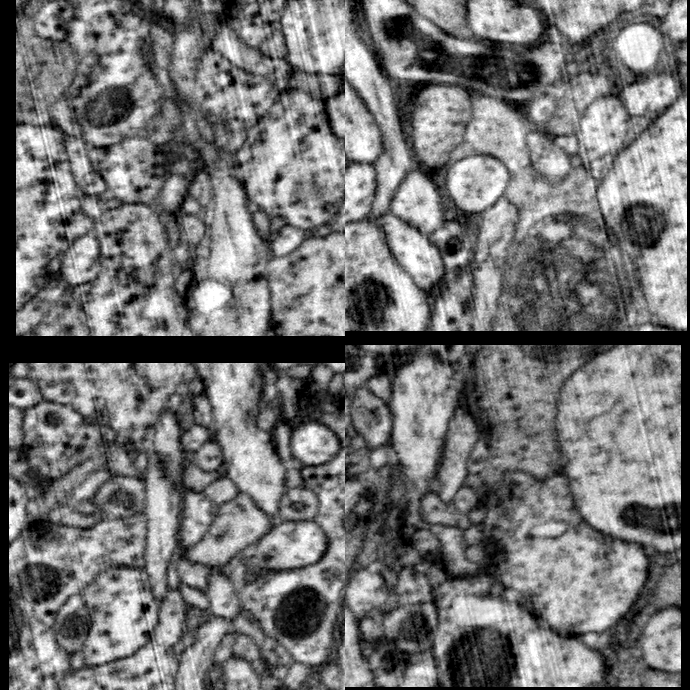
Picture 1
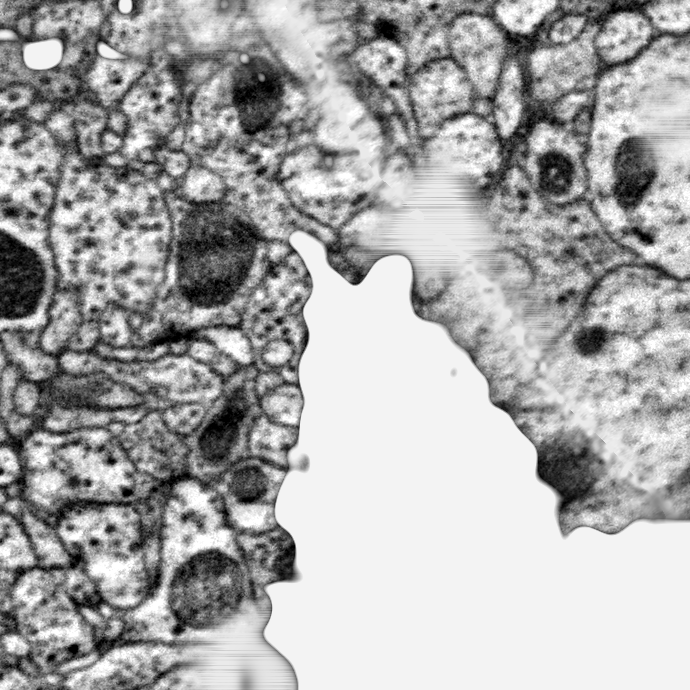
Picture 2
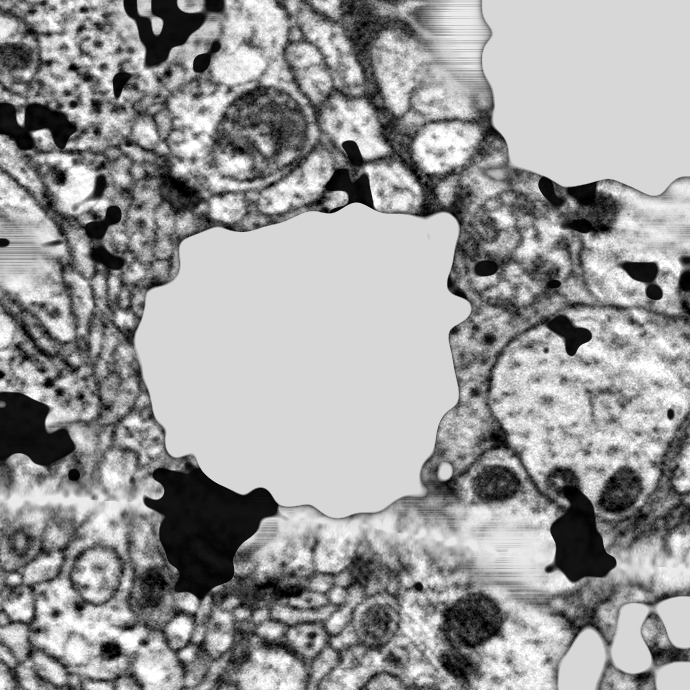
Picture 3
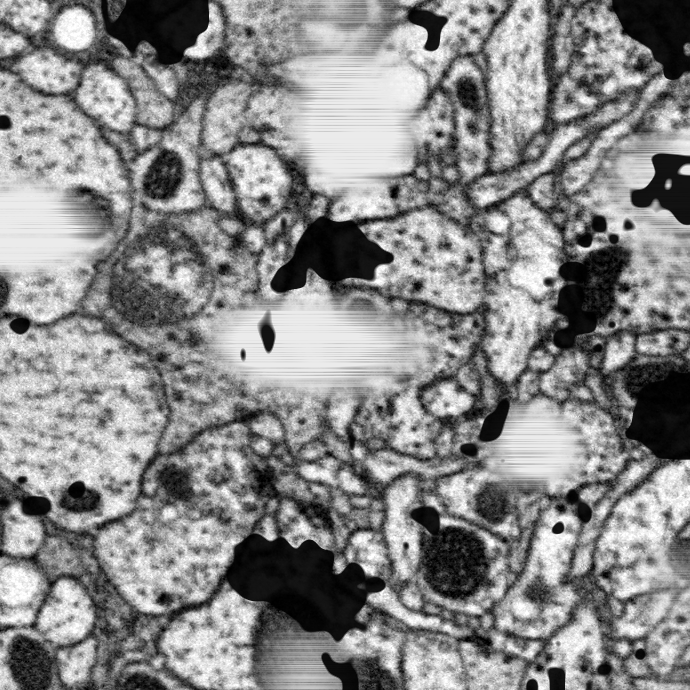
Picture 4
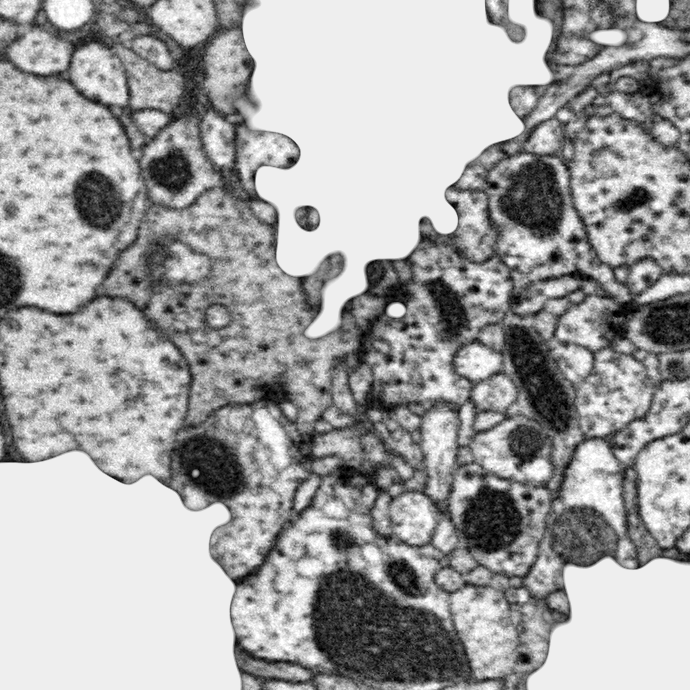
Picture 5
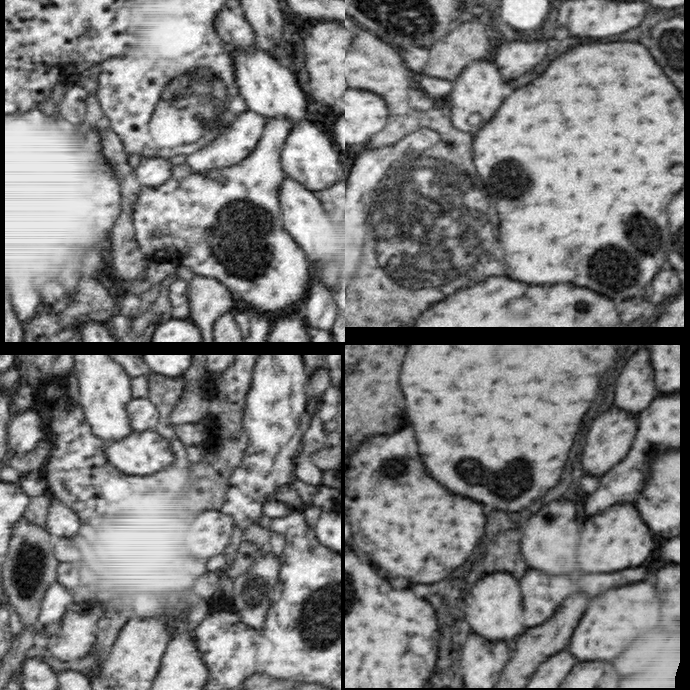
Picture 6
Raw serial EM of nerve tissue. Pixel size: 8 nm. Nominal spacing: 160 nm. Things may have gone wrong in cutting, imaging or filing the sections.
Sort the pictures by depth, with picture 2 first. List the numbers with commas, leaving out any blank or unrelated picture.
2, 5, 4, 1, 6, 3

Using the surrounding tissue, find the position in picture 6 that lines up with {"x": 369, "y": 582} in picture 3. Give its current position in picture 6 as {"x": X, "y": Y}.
{"x": 244, "y": 566}

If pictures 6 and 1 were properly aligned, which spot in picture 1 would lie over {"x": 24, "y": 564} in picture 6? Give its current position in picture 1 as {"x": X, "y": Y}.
{"x": 205, "y": 661}

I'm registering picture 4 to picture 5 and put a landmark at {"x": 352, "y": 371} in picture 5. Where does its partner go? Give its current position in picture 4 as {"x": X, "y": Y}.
{"x": 326, "y": 409}

